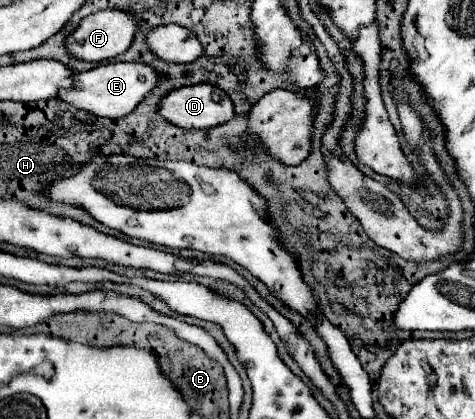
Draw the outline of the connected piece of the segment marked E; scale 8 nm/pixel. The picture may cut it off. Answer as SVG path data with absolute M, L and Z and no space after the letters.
M111 62L101 64L89 72L75 74L71 88L59 88L57 98L65 104L75 106L77 110L85 110L99 118L121 118L135 110L135 106L145 98L145 94L155 88L159 76L153 68L139 62Z

